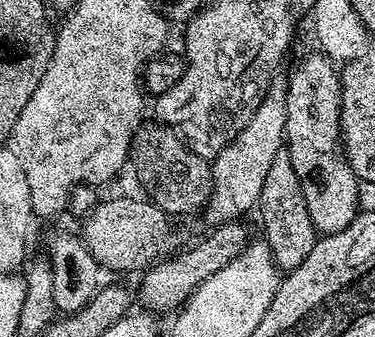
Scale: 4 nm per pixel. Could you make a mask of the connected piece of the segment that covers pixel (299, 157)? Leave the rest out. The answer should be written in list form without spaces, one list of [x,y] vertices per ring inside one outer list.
[[[315,52],[307,55],[298,64],[297,71],[291,76],[288,75],[287,81],[289,87],[284,145],[291,160],[291,168],[295,168],[295,176],[299,176],[299,188],[303,188],[303,200],[307,200],[307,212],[311,212],[311,220],[318,235],[341,232],[358,216],[359,180],[349,167],[349,163],[345,161],[341,140],[341,80],[338,67],[325,54]]]

